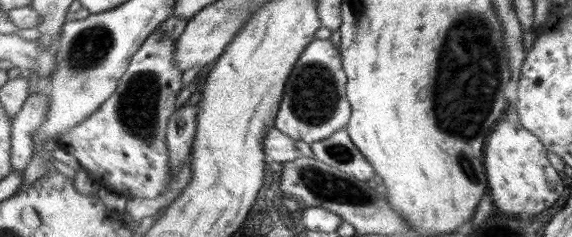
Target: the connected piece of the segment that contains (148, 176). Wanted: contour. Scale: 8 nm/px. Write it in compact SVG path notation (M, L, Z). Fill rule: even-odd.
M154 30L130 58L118 87L95 113L60 135L57 148L71 153L98 183L126 199L158 197L171 177L171 159L166 149L169 117L177 111L182 75L176 67L177 38Z

